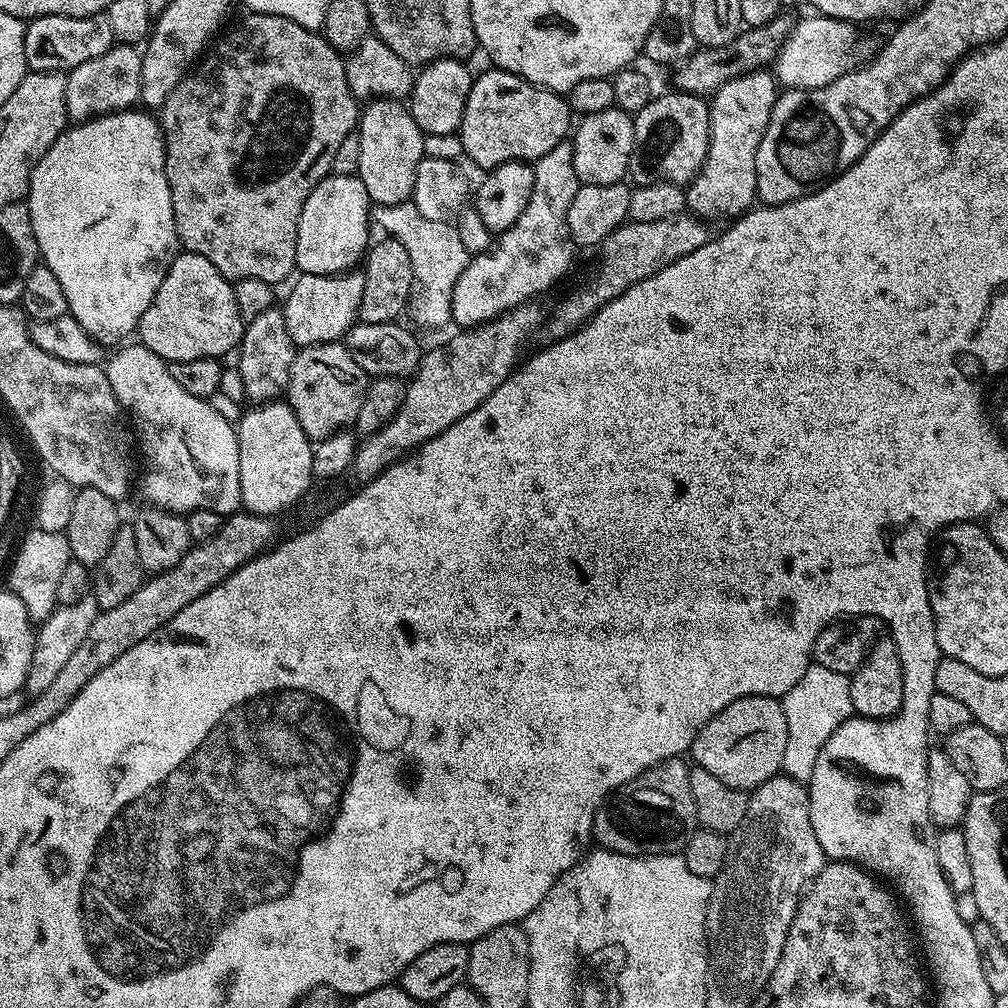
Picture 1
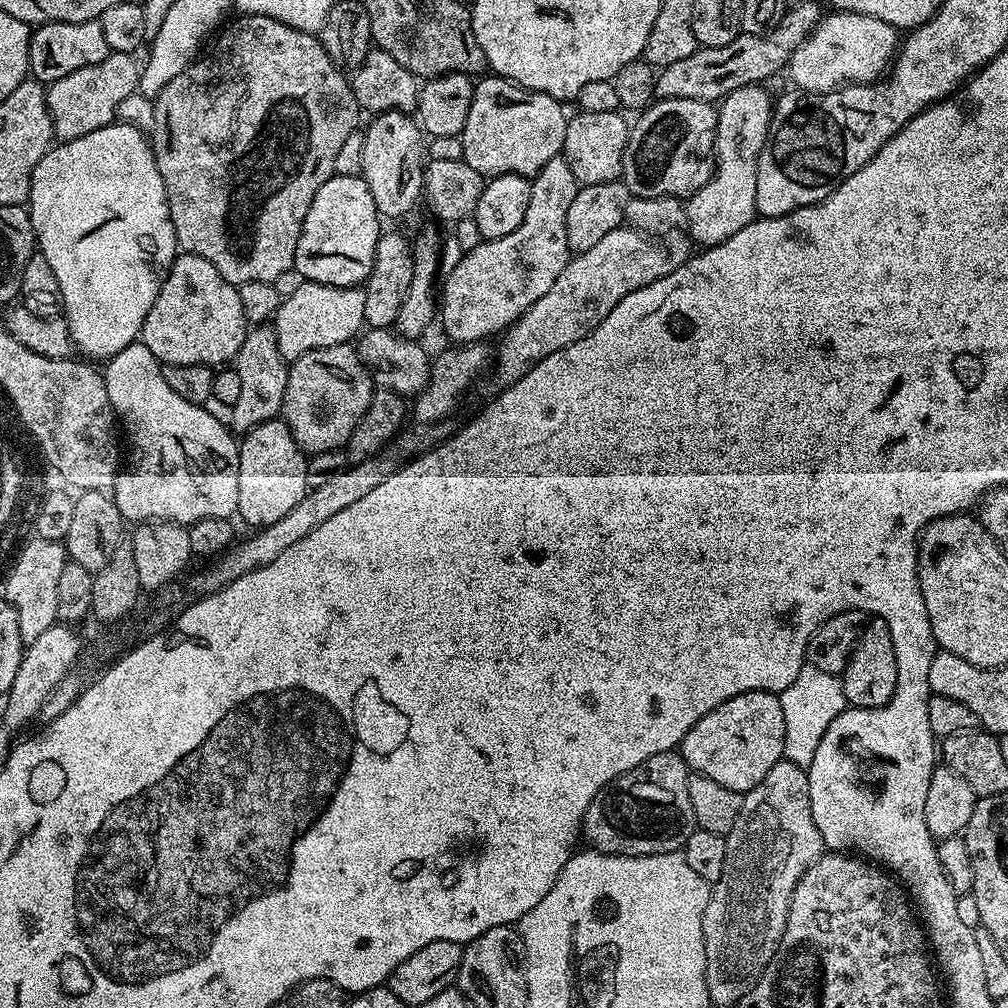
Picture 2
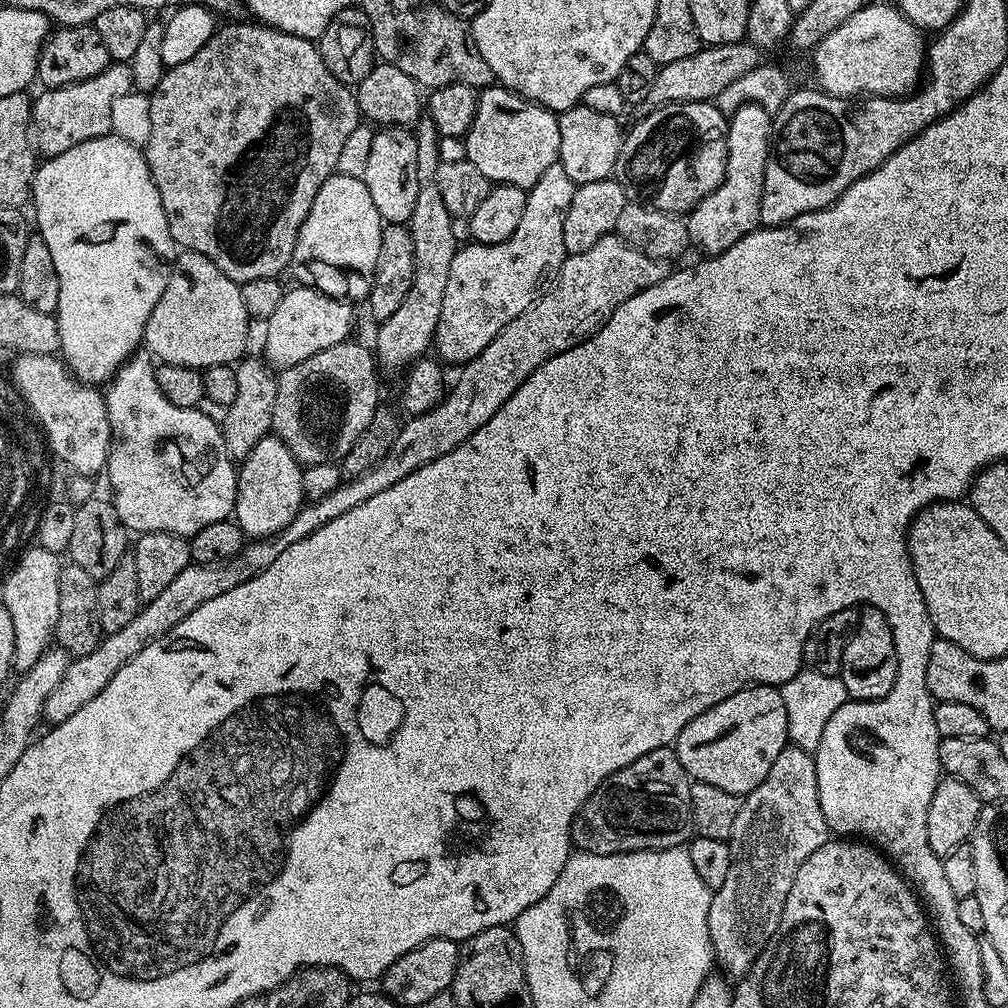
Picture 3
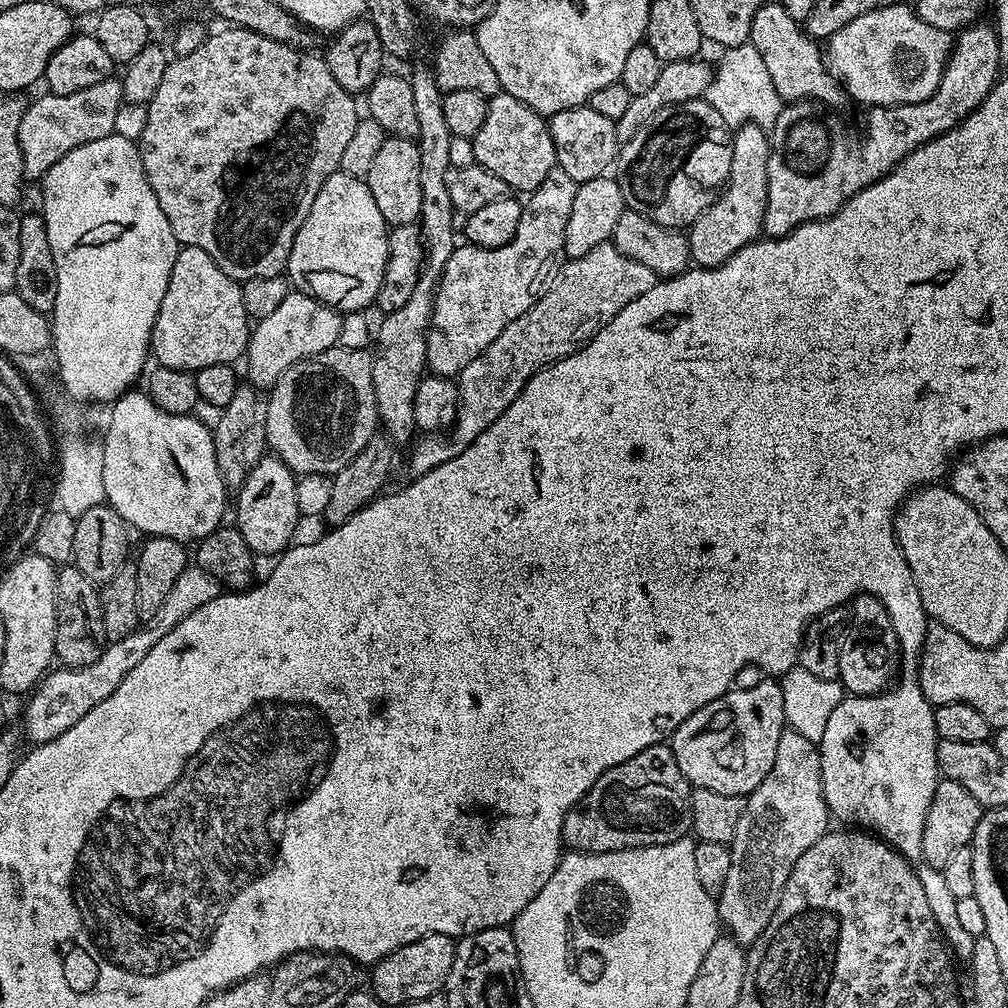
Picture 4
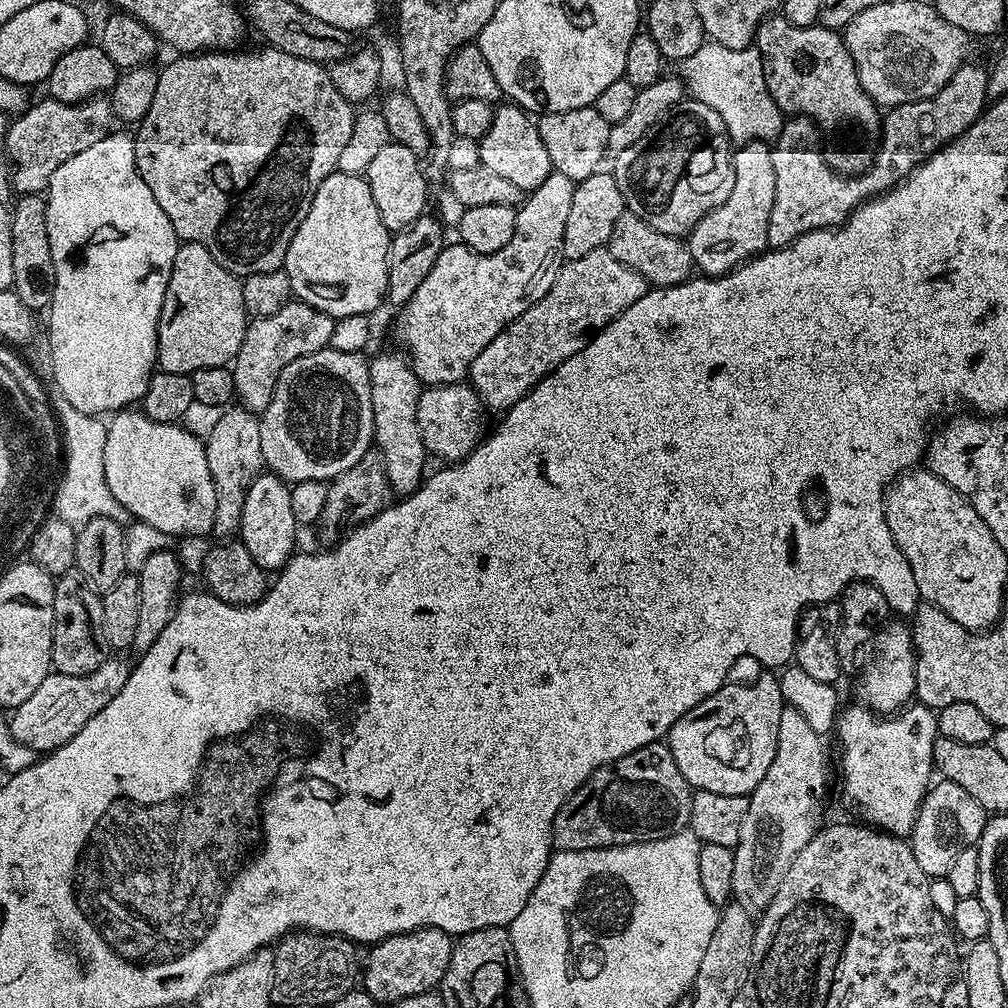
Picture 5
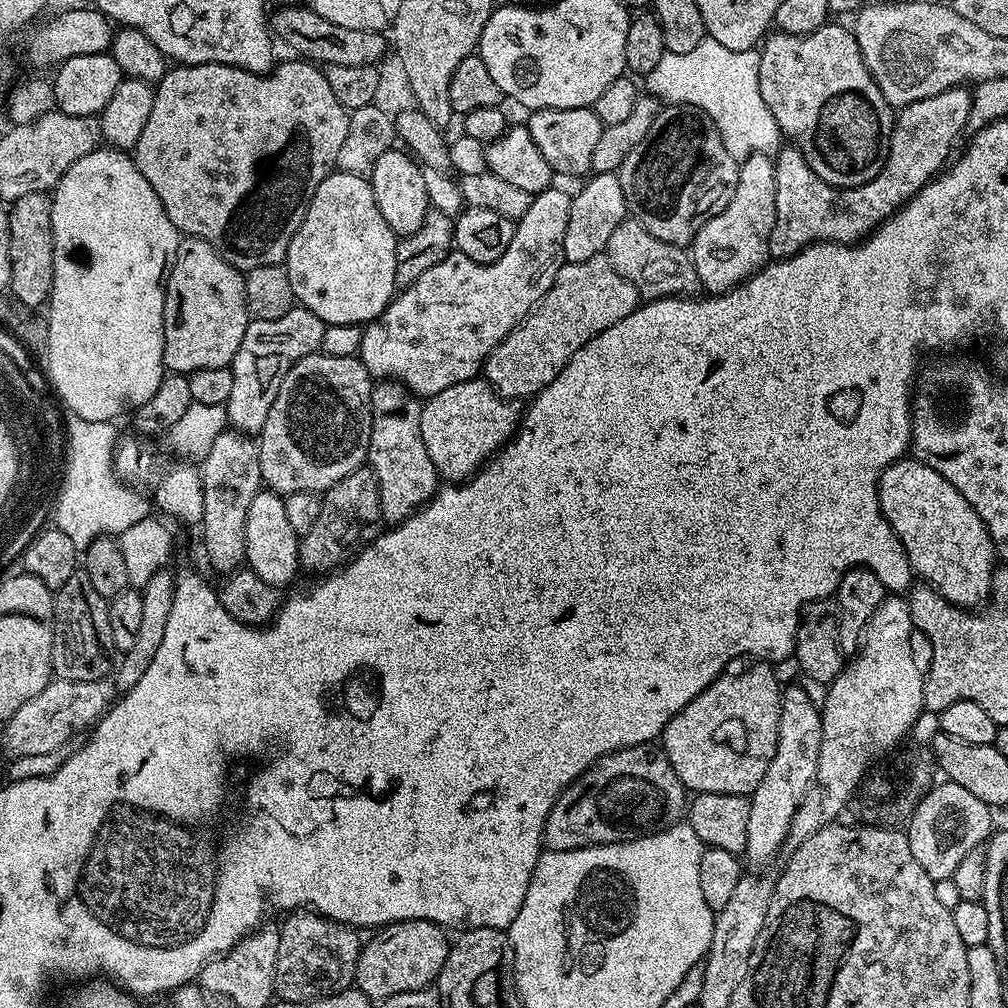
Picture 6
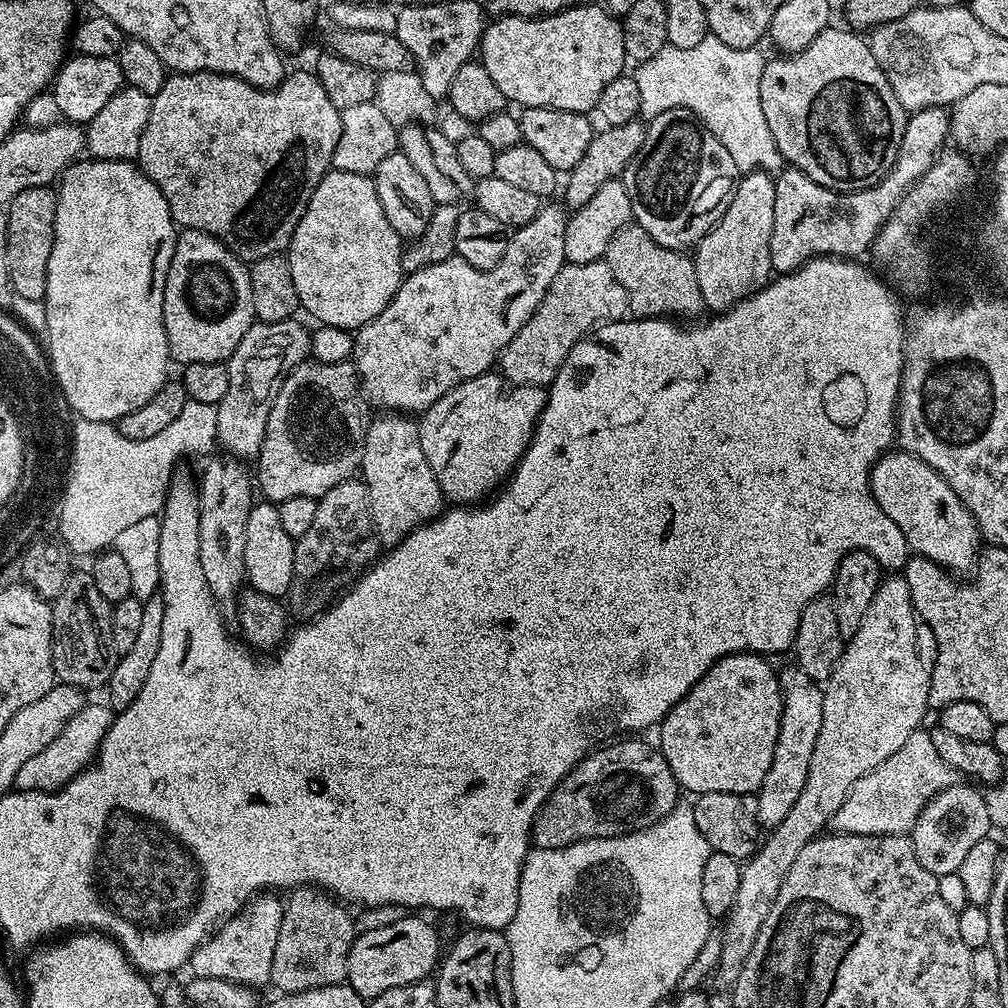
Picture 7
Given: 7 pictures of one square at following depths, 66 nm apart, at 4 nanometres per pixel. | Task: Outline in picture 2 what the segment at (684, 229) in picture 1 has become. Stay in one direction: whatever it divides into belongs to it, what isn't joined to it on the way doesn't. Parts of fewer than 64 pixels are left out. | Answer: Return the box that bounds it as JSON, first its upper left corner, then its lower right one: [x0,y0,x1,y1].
[494,226,693,386]

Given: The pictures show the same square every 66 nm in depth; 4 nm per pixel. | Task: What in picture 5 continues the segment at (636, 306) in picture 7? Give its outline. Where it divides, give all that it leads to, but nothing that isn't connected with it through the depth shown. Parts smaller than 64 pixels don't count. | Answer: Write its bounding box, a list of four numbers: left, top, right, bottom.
[606,210,694,288]

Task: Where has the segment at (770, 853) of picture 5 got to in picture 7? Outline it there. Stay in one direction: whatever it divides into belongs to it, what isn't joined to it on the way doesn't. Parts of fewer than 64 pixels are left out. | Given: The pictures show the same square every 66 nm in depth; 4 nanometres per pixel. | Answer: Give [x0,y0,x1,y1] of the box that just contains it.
[756,666,824,830]

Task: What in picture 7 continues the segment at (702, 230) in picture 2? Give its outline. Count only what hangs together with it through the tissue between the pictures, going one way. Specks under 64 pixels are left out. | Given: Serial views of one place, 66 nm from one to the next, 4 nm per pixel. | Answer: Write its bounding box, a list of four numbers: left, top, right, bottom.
[694,172,776,314]

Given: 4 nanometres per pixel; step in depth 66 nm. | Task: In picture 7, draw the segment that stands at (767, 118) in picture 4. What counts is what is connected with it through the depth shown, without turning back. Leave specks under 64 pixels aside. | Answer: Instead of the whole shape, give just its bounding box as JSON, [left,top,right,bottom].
[635,34,786,173]

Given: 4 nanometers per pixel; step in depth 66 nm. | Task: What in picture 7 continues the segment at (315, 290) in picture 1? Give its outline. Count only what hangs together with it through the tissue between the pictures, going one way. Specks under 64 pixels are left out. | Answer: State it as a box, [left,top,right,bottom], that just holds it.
[216,318,312,458]

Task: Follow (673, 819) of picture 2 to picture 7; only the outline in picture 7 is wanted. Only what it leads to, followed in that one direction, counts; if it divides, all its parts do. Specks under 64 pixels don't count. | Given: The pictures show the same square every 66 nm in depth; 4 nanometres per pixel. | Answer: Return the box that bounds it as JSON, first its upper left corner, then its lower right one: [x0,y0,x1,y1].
[532,738,678,850]

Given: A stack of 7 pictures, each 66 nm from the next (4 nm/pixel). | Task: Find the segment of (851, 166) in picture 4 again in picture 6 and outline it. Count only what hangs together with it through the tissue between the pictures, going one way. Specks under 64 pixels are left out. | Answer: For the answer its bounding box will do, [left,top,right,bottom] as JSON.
[769,86,972,260]

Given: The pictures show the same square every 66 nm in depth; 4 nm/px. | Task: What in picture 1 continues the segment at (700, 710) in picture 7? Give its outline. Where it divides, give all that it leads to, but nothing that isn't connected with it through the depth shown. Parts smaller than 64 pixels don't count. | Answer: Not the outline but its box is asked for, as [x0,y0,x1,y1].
[690,696,786,790]

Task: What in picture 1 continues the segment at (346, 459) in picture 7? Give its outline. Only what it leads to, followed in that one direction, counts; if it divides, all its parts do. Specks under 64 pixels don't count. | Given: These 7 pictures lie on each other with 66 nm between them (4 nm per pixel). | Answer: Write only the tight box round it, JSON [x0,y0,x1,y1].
[286,343,369,442]

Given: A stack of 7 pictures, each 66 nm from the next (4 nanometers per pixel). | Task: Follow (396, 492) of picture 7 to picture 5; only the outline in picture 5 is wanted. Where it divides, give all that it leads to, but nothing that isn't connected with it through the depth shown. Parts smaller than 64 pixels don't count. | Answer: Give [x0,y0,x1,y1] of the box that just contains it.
[368,351,426,494]

